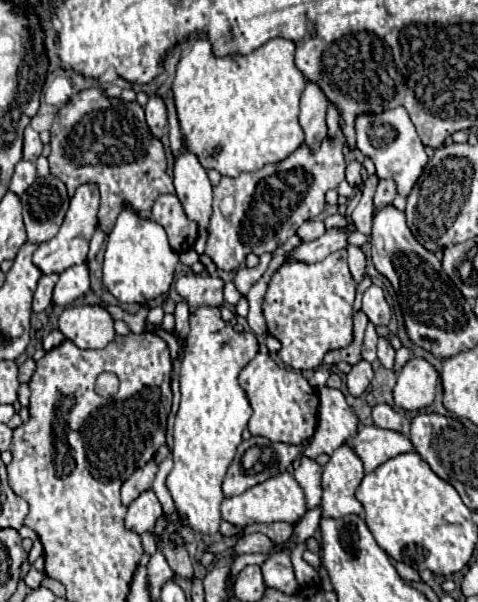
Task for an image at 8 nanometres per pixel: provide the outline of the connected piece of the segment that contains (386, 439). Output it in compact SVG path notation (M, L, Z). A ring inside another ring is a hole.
M363 426L355 438L351 438L351 446L355 448L357 456L363 460L365 472L375 470L379 464L387 462L389 458L413 452L413 444L401 432L377 428L377 426Z

